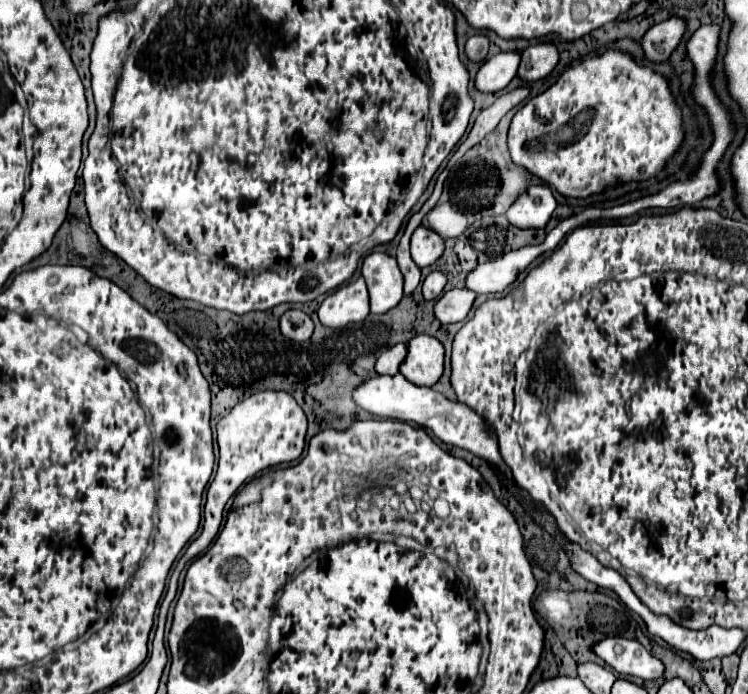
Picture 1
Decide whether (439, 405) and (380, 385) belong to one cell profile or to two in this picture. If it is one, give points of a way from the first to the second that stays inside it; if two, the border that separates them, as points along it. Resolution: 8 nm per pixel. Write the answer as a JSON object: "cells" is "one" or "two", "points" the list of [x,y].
{"cells":"one","points":[[408,404]]}

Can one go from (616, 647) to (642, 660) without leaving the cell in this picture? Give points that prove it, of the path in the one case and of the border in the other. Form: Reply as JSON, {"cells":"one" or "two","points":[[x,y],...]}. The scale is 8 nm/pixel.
{"cells":"one","points":[[642,651]]}

